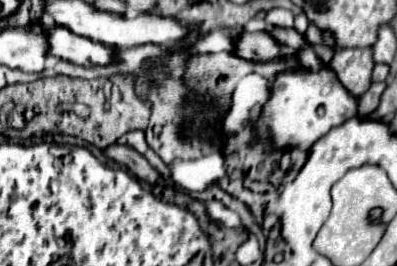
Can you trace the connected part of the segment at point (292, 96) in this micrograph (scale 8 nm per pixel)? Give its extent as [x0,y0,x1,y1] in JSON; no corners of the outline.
[253,61,357,151]

